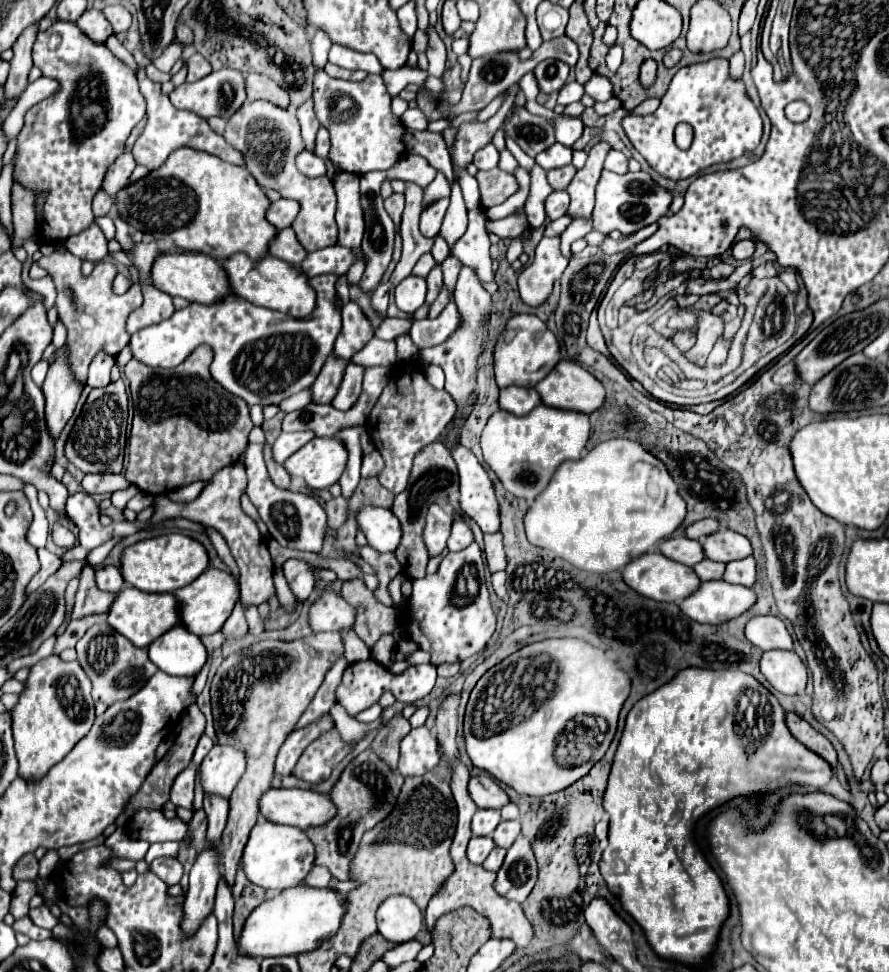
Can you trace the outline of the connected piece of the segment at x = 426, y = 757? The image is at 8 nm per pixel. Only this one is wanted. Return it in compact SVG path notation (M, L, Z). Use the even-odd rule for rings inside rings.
M412 728L404 740L400 742L400 762L398 772L408 776L422 776L424 772L432 770L438 764L438 752L436 752L436 736L426 728Z

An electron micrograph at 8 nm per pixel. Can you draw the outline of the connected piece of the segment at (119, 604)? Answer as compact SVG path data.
M124 586L110 608L108 622L134 646L150 646L156 638L160 638L160 634L168 632L180 622L178 600L172 594L148 594L148 592L140 592L138 588Z

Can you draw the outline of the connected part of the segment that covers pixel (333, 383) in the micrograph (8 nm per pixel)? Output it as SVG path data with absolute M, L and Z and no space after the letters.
M328 356L320 376L316 378L316 382L310 386L310 396L312 396L312 402L322 402L322 404L328 404L338 386L340 386L340 380L342 380L342 374L344 374L344 368L346 364L342 360L336 360L334 356Z

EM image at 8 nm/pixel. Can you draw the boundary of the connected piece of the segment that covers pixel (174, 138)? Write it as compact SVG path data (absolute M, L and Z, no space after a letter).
M138 70L138 82L140 82L140 92L142 96L146 98L146 116L148 116L148 122L146 122L146 128L144 132L140 134L140 138L136 140L134 148L132 148L132 156L136 160L136 164L142 164L146 166L150 172L160 168L164 164L164 160L168 158L168 154L180 146L192 146L196 150L204 150L204 152L210 152L218 158L222 158L224 162L230 162L230 164L236 164L236 166L244 166L244 156L242 152L238 152L234 146L230 146L224 136L216 134L208 122L200 116L196 116L194 112L184 112L184 110L178 110L170 104L170 98L166 94L160 92L160 84L152 82L146 78L146 72L144 70Z

